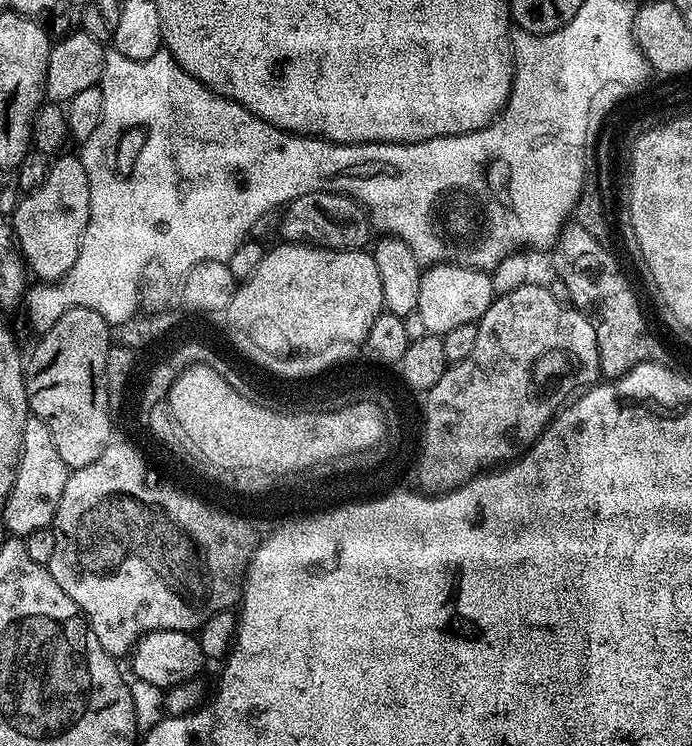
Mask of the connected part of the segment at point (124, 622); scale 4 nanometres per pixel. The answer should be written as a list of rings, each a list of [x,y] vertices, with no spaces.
[[[128,443],[109,444],[108,449],[102,455],[94,458],[94,462],[90,462],[90,466],[82,466],[69,471],[66,490],[62,490],[62,502],[58,502],[56,517],[50,525],[54,534],[54,554],[46,566],[54,582],[58,582],[58,586],[62,586],[62,590],[66,590],[66,594],[70,594],[70,598],[80,607],[80,613],[88,621],[90,635],[98,638],[98,642],[102,642],[102,650],[106,650],[114,658],[127,657],[135,648],[136,643],[148,632],[174,630],[175,632],[195,633],[207,624],[211,616],[229,611],[241,599],[244,578],[248,575],[248,569],[244,564],[248,558],[249,549],[252,548],[249,528],[240,523],[240,520],[230,520],[227,512],[219,513],[211,503],[203,504],[202,501],[195,500],[194,497],[187,496],[184,492],[179,492],[174,486],[175,483],[159,483],[156,476],[153,476],[152,471],[148,472],[145,465],[141,463],[140,457],[132,451]]]

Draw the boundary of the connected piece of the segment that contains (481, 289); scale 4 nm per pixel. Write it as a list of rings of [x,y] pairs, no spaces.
[[[434,264],[420,277],[418,306],[415,312],[422,318],[425,333],[442,337],[458,326],[475,324],[482,318],[482,314],[486,314],[486,310],[492,305],[493,299],[492,277],[487,271],[478,268],[463,268],[461,264]]]

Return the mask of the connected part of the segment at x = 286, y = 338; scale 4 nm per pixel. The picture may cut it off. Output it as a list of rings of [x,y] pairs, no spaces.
[[[280,242],[277,248],[269,247],[265,251],[262,262],[258,262],[258,270],[254,270],[254,274],[250,274],[250,278],[237,287],[228,305],[232,307],[232,320],[236,320],[236,324],[240,324],[240,328],[244,328],[244,332],[248,332],[248,336],[252,336],[256,344],[264,344],[264,348],[272,348],[272,352],[288,352],[288,348],[324,348],[324,344],[332,344],[332,340],[356,340],[356,336],[362,336],[365,339],[374,318],[378,318],[378,314],[385,311],[382,278],[378,278],[378,266],[374,262],[371,251],[317,248],[310,244],[287,242]]]

